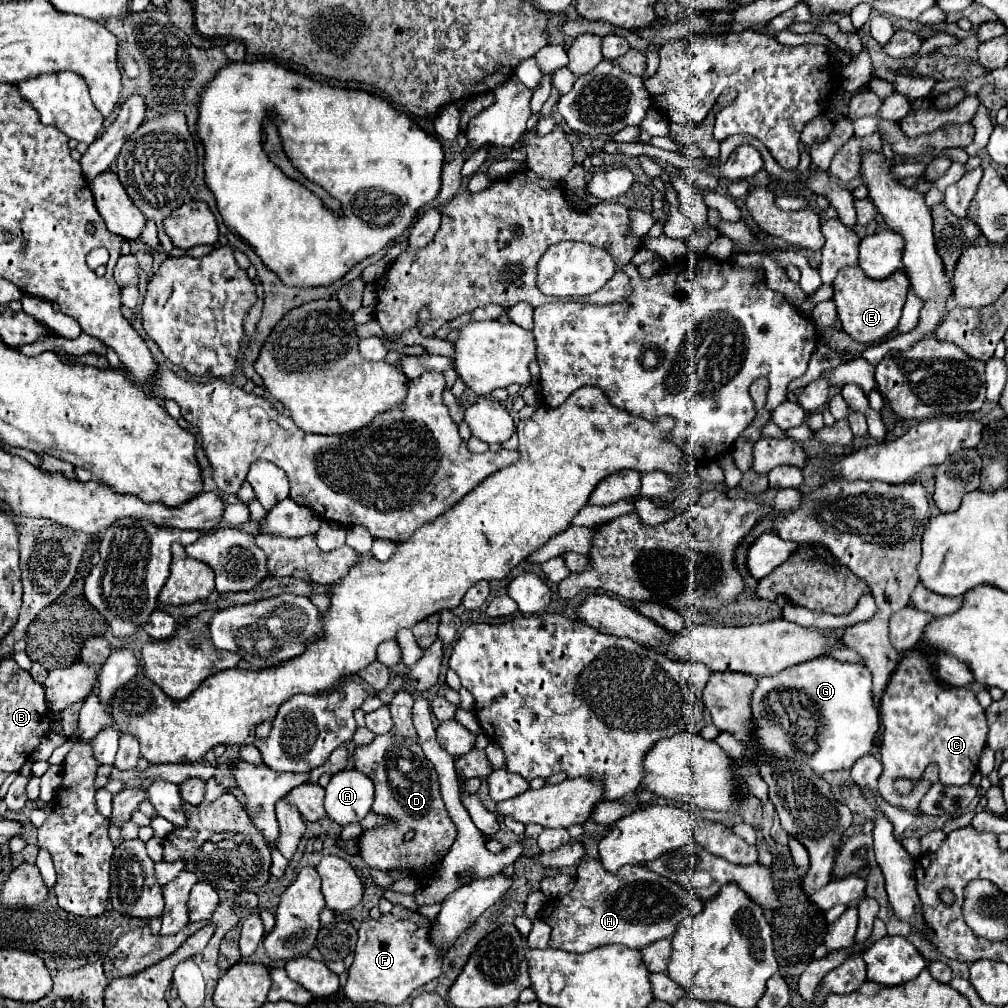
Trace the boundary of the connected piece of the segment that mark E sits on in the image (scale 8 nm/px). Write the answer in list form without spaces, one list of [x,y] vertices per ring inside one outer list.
[[[858,266],[842,268],[834,280],[834,302],[838,310],[838,318],[844,326],[844,332],[852,336],[856,342],[880,342],[888,336],[902,316],[902,306],[906,302],[906,294],[910,288],[910,280],[902,270],[896,270],[892,276],[884,280],[868,278]]]

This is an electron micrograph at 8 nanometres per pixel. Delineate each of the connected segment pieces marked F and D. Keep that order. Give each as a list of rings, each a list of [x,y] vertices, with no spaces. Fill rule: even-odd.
[[[392,914],[380,920],[366,918],[358,928],[358,944],[352,966],[348,968],[348,980],[344,984],[344,996],[354,1004],[380,1002],[388,1006],[402,1004],[418,986],[440,976],[442,956],[428,942],[428,928],[412,920],[400,920]]]
[[[400,690],[394,694],[390,702],[390,712],[394,726],[390,732],[376,736],[370,744],[358,746],[354,750],[352,762],[354,768],[364,772],[376,786],[376,798],[372,804],[372,812],[384,814],[394,820],[394,824],[384,826],[382,830],[366,830],[360,840],[360,856],[370,868],[378,870],[392,870],[392,868],[408,868],[412,874],[428,870],[434,872],[432,860],[438,854],[446,854],[452,846],[452,838],[456,838],[456,826],[448,818],[448,810],[442,802],[438,790],[438,778],[432,770],[428,758],[418,744],[418,734],[412,726],[412,704],[414,696],[408,690]],[[414,830],[416,836],[412,842],[404,842],[404,832]]]

